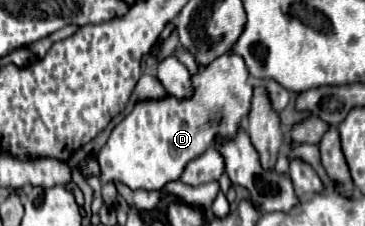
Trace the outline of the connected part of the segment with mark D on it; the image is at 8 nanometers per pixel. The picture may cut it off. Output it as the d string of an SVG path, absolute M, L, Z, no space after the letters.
M225 53L211 61L205 67L199 67L195 75L191 75L193 91L185 99L177 99L173 95L167 95L163 99L147 99L139 101L133 111L111 131L107 143L103 145L101 153L97 155L97 161L101 159L101 181L121 181L131 191L145 189L155 191L163 189L171 181L179 181L187 163L203 155L207 149L215 147L217 141L231 141L235 139L237 131L241 129L243 119L249 117L251 111L251 99L253 99L253 85L249 83L249 71L241 55Z

